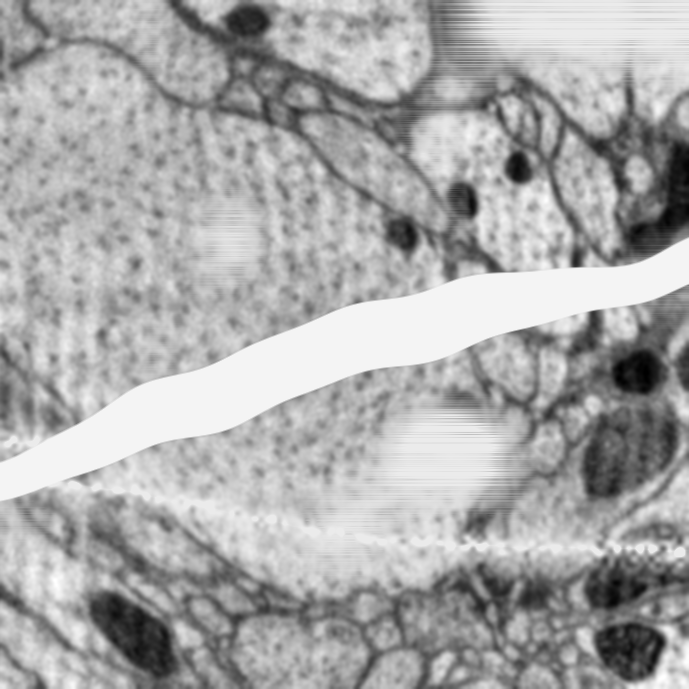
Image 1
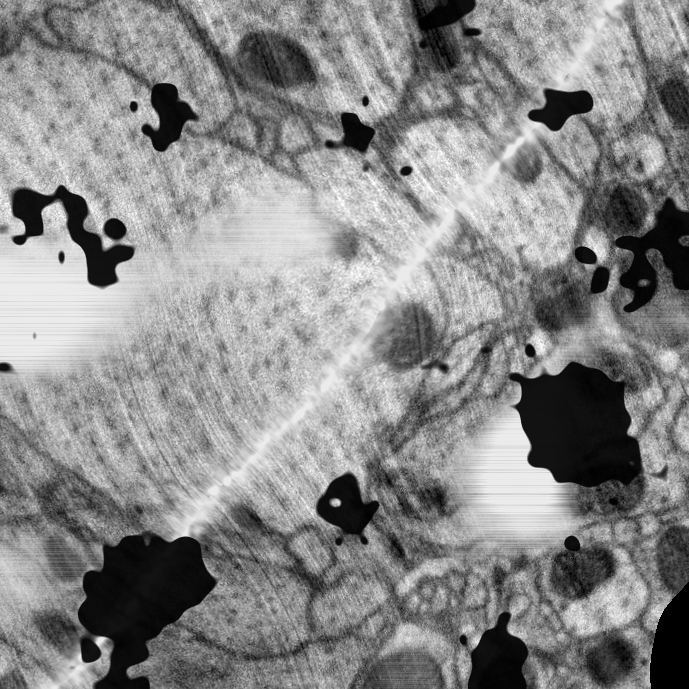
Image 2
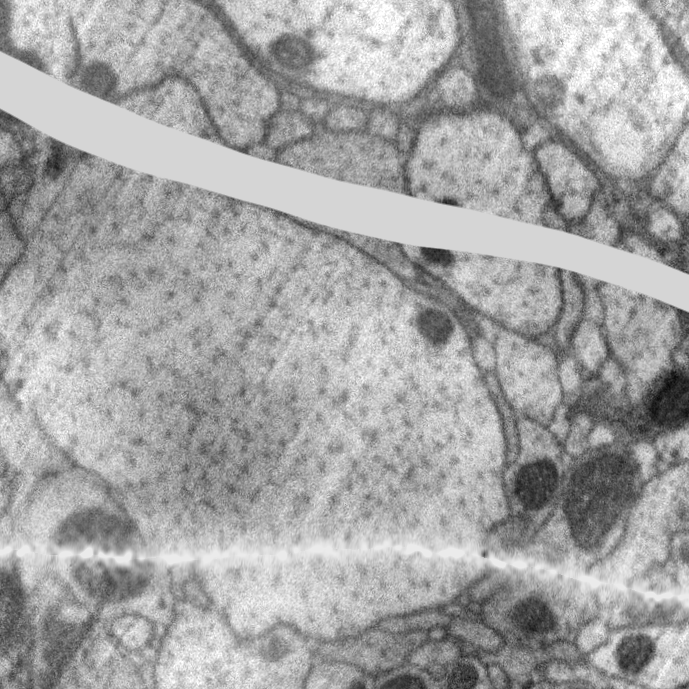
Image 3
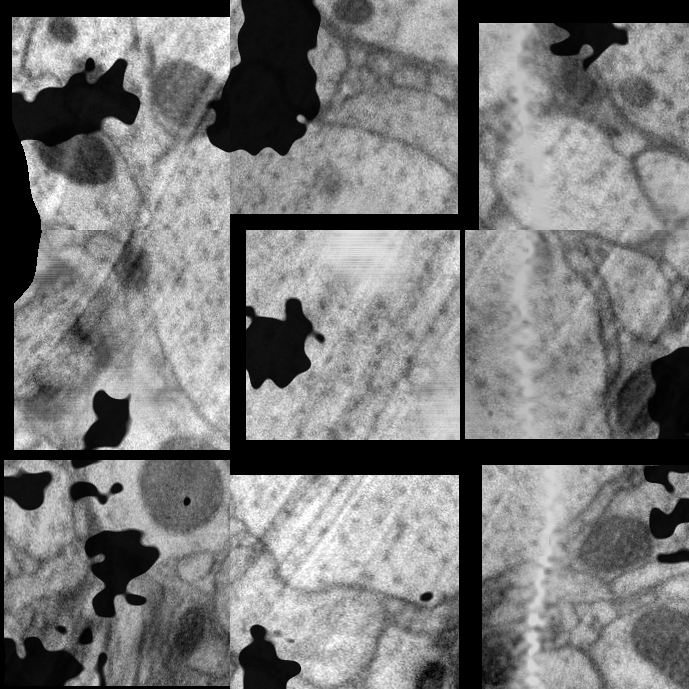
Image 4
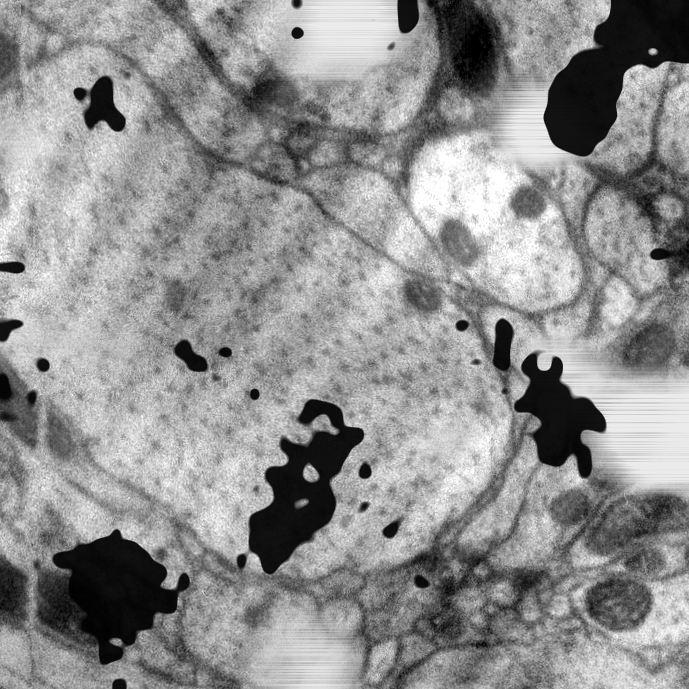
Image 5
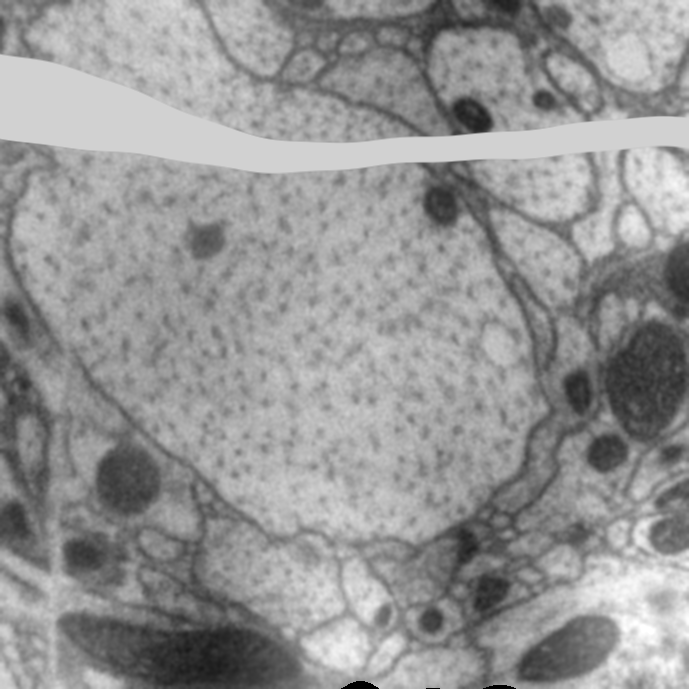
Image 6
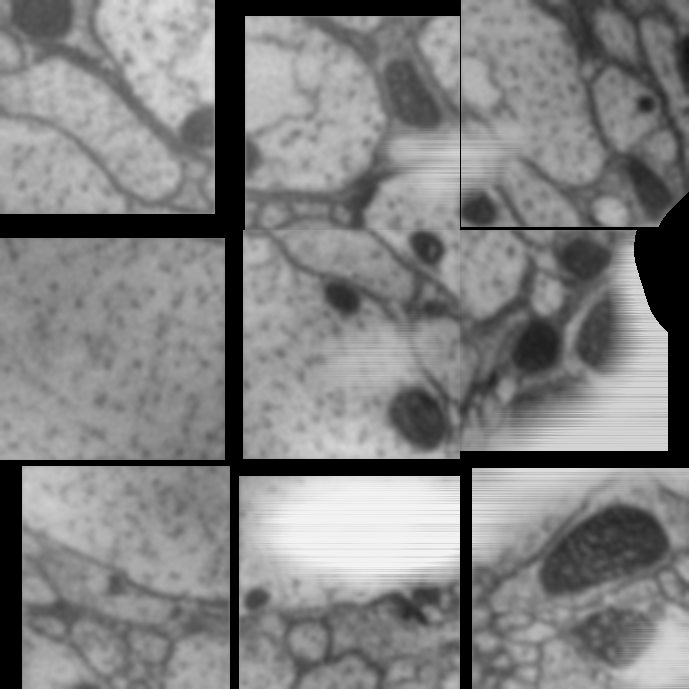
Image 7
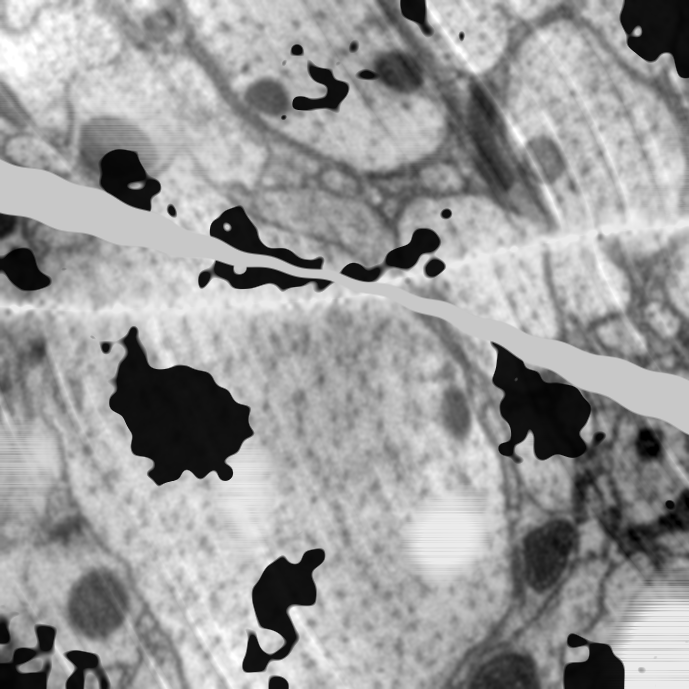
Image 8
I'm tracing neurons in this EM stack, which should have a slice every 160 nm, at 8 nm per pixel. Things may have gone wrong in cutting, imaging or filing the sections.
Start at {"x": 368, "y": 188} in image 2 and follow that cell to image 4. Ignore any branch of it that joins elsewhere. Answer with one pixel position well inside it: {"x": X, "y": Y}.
{"x": 422, "y": 118}

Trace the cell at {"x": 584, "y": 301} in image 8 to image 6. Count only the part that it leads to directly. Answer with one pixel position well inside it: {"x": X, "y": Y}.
{"x": 578, "y": 82}

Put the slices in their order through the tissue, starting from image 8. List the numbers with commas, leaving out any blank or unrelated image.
8, 4, 3, 6, 5, 1, 7, 2

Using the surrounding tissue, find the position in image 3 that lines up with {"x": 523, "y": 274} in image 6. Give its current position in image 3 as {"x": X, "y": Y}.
{"x": 496, "y": 382}

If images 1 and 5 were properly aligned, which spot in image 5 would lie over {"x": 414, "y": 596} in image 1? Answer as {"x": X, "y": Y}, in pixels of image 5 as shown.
{"x": 377, "y": 569}

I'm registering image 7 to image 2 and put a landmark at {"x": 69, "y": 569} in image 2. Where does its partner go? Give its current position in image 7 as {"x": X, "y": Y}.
{"x": 121, "y": 661}

